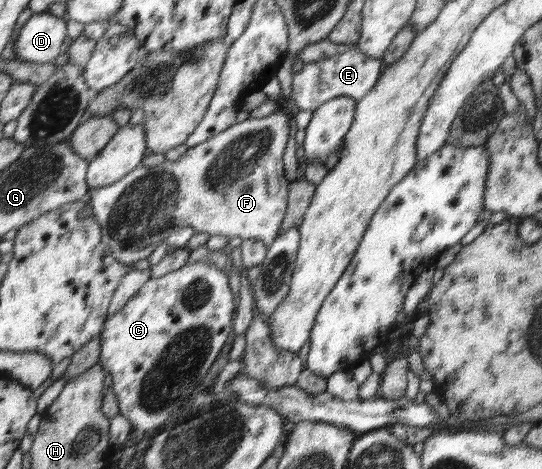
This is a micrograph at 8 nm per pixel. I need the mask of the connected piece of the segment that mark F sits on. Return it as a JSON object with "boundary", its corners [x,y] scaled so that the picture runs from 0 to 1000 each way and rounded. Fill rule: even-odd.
{"boundary":[[[524,226],[487,252],[461,252],[423,269],[397,292],[347,318],[325,343],[308,341],[288,356],[260,352],[207,397],[168,403],[172,456],[190,482],[190,514],[221,559],[247,563],[275,552],[297,516],[330,482],[356,482],[365,497],[408,499],[421,507],[472,507],[494,529],[517,501],[530,456],[535,392],[520,350],[528,303],[535,299],[535,247]]]}

